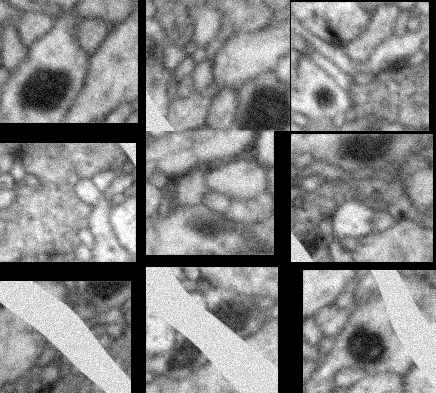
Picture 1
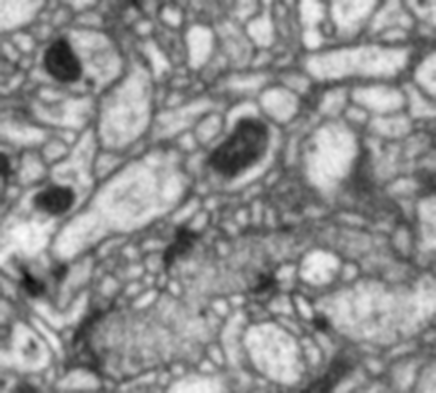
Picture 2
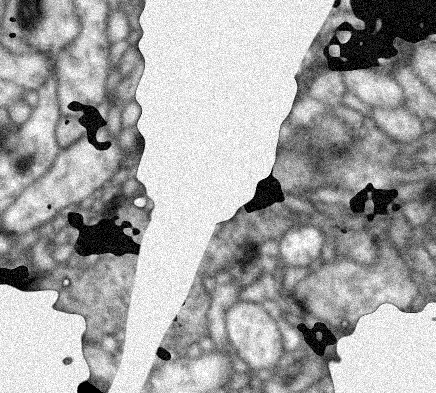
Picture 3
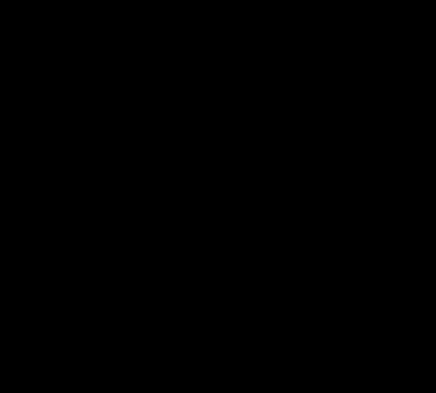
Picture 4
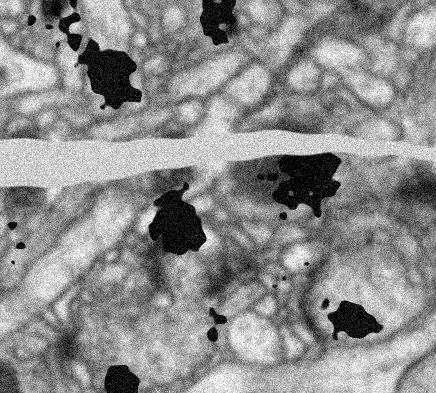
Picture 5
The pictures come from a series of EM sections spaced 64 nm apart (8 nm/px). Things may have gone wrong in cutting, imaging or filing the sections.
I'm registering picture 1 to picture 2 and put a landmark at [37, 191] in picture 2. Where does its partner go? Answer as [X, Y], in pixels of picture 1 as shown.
[28, 77]

